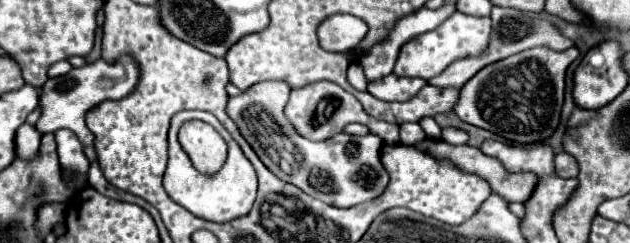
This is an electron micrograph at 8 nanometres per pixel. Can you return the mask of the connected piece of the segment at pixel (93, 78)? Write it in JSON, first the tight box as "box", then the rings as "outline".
{"box":[35,58,139,148],"outline":[[[119,58],[115,64],[107,64],[105,60],[97,60],[95,64],[87,64],[83,68],[73,68],[69,74],[59,78],[49,78],[41,88],[41,116],[35,128],[41,134],[57,132],[59,128],[71,128],[79,134],[83,148],[93,146],[94,136],[87,128],[85,114],[89,108],[101,104],[103,100],[115,100],[127,96],[137,84],[139,72],[131,58]]]}

